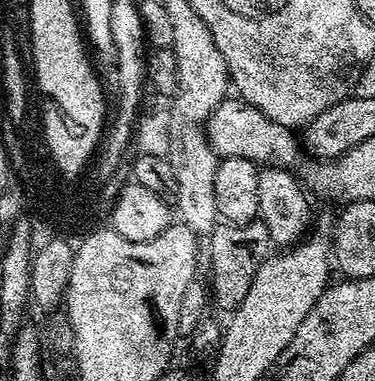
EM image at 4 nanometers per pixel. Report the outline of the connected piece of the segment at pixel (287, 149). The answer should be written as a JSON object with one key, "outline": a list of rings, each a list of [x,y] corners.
{"outline":[[[229,97],[221,101],[218,109],[210,116],[206,124],[208,144],[214,148],[221,159],[242,157],[251,159],[257,165],[271,165],[274,167],[295,168],[295,163],[302,155],[302,143],[294,136],[293,128],[278,125],[278,121],[270,121],[256,107],[245,103],[236,97]]]}

